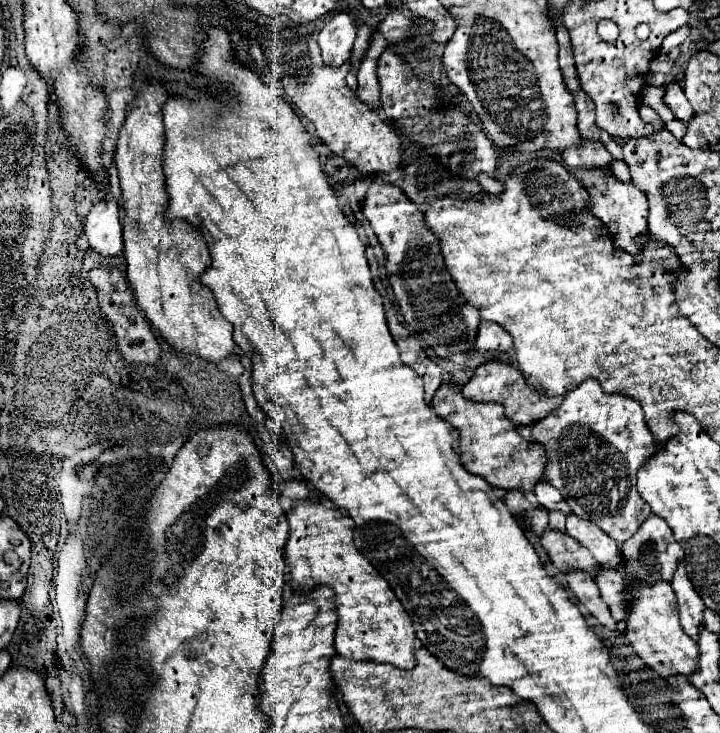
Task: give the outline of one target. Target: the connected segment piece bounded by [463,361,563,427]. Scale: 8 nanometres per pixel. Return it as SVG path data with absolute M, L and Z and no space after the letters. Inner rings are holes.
M491 361L491 363L481 365L475 371L475 375L469 379L469 383L463 385L463 395L465 395L465 399L477 401L477 403L485 403L485 401L501 403L505 407L507 419L511 419L515 423L515 427L523 427L523 425L531 425L531 423L539 421L541 417L545 417L547 413L557 409L563 401L563 397L547 397L547 395L531 389L515 365L501 363L501 361Z

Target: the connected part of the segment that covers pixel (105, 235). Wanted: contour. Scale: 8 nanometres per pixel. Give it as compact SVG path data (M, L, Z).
M113 197L99 201L87 215L83 233L89 247L101 255L123 253L123 226L119 214L119 203Z

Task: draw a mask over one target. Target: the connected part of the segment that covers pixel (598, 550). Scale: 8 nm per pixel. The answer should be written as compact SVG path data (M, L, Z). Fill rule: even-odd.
M571 513L567 515L567 535L579 541L579 545L587 547L603 569L617 569L619 563L623 563L623 553L619 545L595 523L581 521L577 515Z

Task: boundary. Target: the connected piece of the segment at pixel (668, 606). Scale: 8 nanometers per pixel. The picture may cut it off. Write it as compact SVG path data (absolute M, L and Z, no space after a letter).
M657 581L653 585L633 583L629 593L635 599L631 601L627 617L627 639L635 653L663 679L671 679L671 675L691 675L691 671L695 671L695 663L699 661L699 647L683 631L683 627L679 627L679 611L675 611L675 593L671 591L671 585L665 581Z

